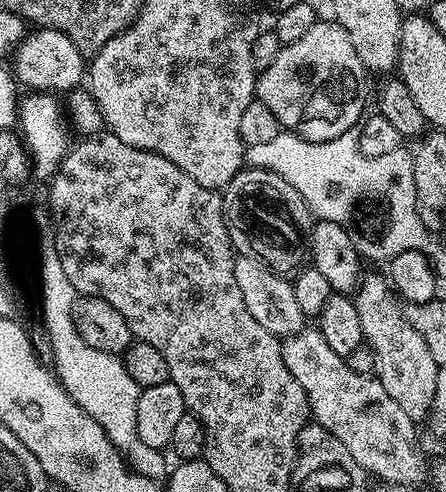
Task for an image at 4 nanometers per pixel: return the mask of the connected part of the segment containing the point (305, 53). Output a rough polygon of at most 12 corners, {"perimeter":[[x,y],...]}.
{"perimeter":[[337,22],[284,44],[256,102],[312,143],[366,114],[365,67]]}

